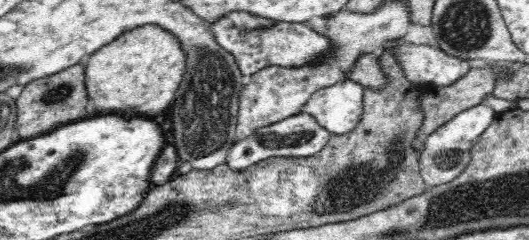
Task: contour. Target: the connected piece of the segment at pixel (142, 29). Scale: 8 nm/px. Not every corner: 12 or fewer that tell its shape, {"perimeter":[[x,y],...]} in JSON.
{"perimeter":[[140,25],[94,51],[90,113],[153,117],[188,58],[179,36]]}

